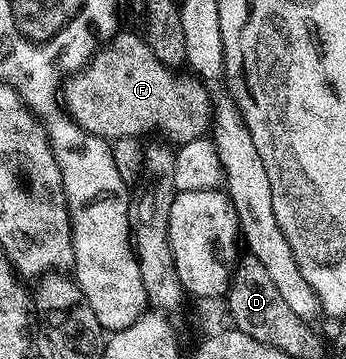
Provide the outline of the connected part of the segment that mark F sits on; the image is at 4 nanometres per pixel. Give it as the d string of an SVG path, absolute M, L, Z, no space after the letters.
M118 31L102 44L81 72L64 82L63 103L69 116L97 137L141 139L144 133L158 133L158 138L174 146L186 145L210 132L214 114L196 105L201 97L200 87L185 77L176 77L172 71L151 51L140 32Z

